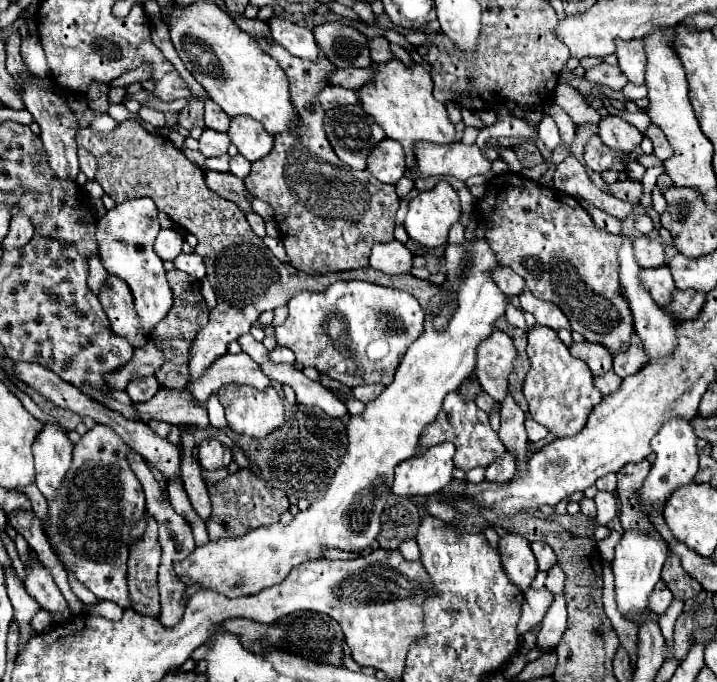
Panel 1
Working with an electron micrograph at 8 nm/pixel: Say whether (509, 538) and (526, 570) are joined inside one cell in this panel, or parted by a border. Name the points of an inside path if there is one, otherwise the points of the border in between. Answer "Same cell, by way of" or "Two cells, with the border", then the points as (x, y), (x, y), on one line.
Same cell, by way of (521, 554)

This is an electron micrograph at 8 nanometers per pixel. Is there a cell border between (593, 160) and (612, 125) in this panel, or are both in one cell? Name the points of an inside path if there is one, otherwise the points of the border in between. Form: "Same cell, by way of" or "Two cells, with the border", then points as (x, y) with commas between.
Two cells, with the border (596, 133), (600, 136), (600, 139), (603, 141), (603, 144), (606, 145), (606, 147), (616, 150), (617, 152), (620, 152), (621, 158), (626, 160)

